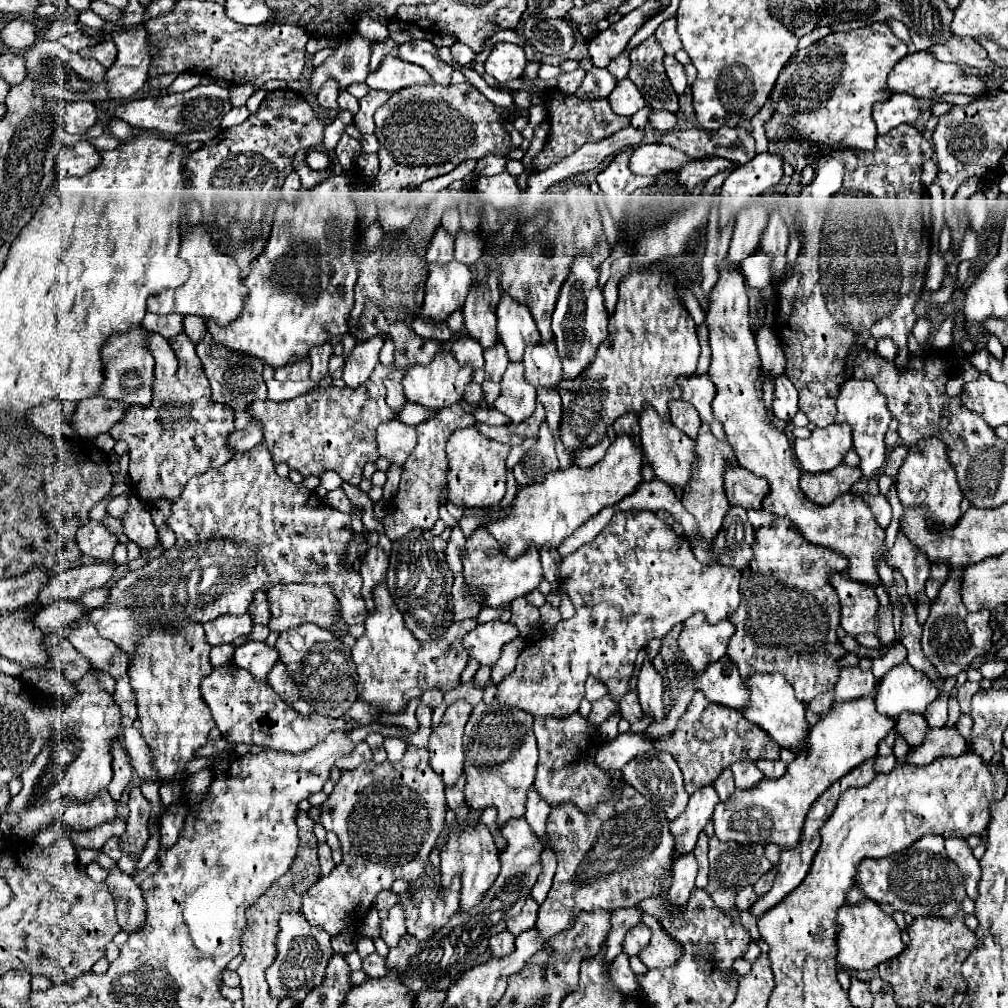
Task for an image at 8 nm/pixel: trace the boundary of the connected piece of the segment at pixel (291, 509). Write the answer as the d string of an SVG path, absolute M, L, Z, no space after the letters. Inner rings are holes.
M259 443L245 453L237 453L223 467L209 469L209 473L203 473L201 477L193 477L193 481L185 485L181 497L171 505L167 525L177 535L177 543L145 567L127 571L109 589L107 603L87 613L87 621L95 625L101 637L113 641L125 653L137 651L137 643L141 639L139 631L183 629L191 623L213 621L219 615L243 615L257 589L267 591L279 583L329 583L339 599L345 623L363 623L369 615L359 593L359 573L341 567L341 557L347 549L349 537L353 535L351 517L329 507L305 485L295 485L289 477L279 477L265 443Z

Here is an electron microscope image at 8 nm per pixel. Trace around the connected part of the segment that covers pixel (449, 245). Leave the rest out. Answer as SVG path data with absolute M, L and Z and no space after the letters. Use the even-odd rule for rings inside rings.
M443 227L435 229L425 259L435 263L449 263L453 259L453 237Z

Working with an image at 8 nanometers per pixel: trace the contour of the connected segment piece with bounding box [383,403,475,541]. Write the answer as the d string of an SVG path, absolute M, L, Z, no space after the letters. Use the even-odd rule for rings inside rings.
M451 405L445 409L439 409L433 417L425 419L421 425L417 425L417 447L413 449L413 453L409 455L409 459L403 465L403 473L401 473L401 483L399 483L399 491L391 501L391 507L387 511L387 515L383 517L383 531L391 541L401 539L405 533L409 533L411 529L431 529L433 523L439 517L439 495L445 491L447 487L447 475L449 475L449 461L447 461L447 453L445 453L445 443L449 439L449 435L459 429L459 427L473 427L475 425L475 417L465 413L463 407Z

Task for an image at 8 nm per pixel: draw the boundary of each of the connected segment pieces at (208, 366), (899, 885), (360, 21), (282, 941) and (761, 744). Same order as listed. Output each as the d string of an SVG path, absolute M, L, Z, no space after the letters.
M209 333L197 343L197 355L203 361L203 369L211 383L215 401L221 401L223 405L231 405L237 411L237 409L247 409L257 399L261 399L261 401L267 399L267 387L261 377L261 373L263 373L261 359L249 357L249 355L233 355L233 351L229 351L225 347L217 347L213 343L213 339L209 337Z
M929 835L921 837L909 853L897 853L883 859L865 859L859 865L857 885L863 893L877 903L889 903L895 911L917 915L931 915L951 919L961 909L963 899L967 897L961 871L945 853L945 837Z
M364 13L357 17L356 27L359 34L371 41L381 42L388 38L387 27Z
M283 913L279 921L279 935L277 935L277 957L271 967L267 967L267 983L269 993L277 999L291 999L303 1001L307 993L311 993L321 981L325 979L327 963L333 955L333 947L329 941L329 933L325 929L317 929L305 921L301 913Z
M697 691L685 711L685 715L679 719L677 729L661 739L655 739L655 747L671 753L683 773L685 789L687 793L697 791L701 785L713 783L719 773L729 767L725 763L749 759L777 760L780 757L780 746L777 745L769 735L743 717L741 710L729 709L725 705L717 705L707 701L707 697Z

